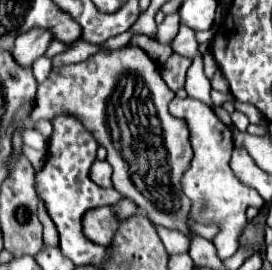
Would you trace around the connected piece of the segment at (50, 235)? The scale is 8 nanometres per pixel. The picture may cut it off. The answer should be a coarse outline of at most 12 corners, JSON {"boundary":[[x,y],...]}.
{"boundary":[[39,199],[39,221],[47,245],[59,243],[57,227]]}

